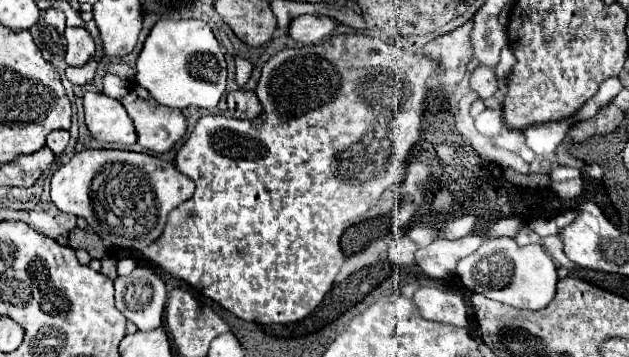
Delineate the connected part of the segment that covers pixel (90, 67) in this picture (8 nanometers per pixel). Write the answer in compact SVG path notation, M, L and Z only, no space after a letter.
M96 52L94 58L92 58L88 64L84 64L84 66L78 66L78 68L68 66L68 68L66 68L66 76L68 76L68 80L70 80L72 84L78 84L78 86L84 86L84 84L92 82L92 78L94 78L94 74L96 74L98 58L100 58L100 52Z

